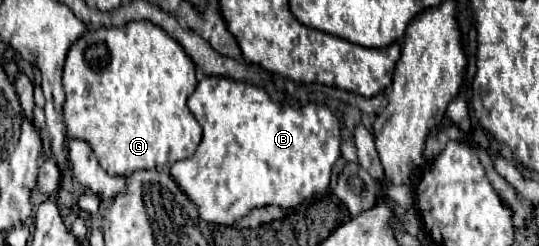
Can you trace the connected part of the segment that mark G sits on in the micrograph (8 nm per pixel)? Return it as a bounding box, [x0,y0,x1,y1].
[62,22,202,176]

